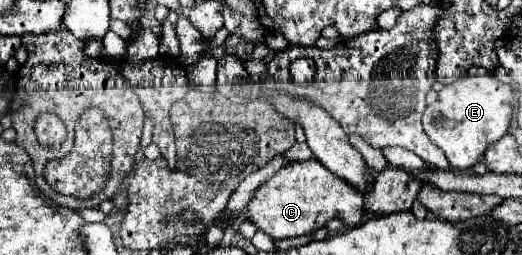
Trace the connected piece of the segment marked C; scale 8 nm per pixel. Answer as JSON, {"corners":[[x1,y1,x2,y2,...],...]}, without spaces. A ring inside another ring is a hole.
{"corners":[[309,159,301,163,289,163,275,173,257,189,247,209,251,221,255,221,261,231,273,239,285,239,313,233,315,229,325,227,325,223,331,219,341,219,351,227,359,225,363,215,363,195,353,185,327,171,317,159]]}

